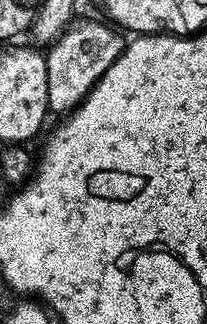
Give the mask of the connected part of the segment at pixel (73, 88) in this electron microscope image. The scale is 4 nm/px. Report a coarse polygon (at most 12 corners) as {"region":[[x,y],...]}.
{"region":[[75,19],[45,53],[51,113],[73,112],[123,33]]}

